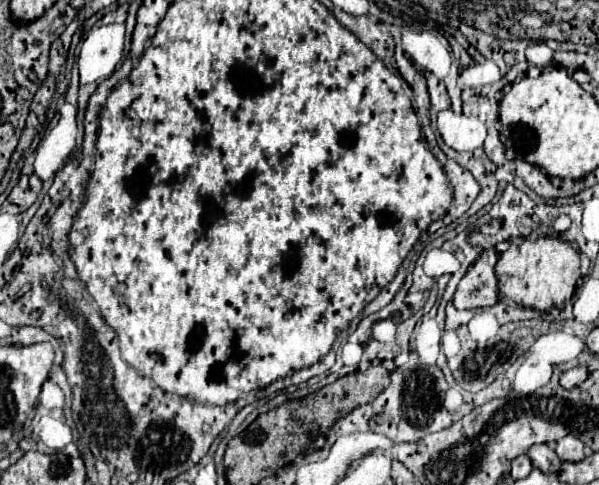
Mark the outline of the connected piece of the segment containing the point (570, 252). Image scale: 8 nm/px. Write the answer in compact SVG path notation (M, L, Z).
M520 238L510 242L510 248L500 254L496 262L496 278L500 294L514 300L524 308L550 310L552 306L564 306L576 290L576 280L580 278L580 252L560 238Z

